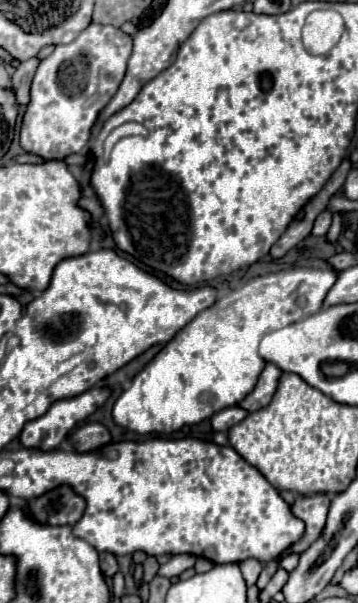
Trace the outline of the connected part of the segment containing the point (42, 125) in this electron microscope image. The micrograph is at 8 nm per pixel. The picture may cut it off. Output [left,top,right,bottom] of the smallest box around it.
[21,22,131,160]

